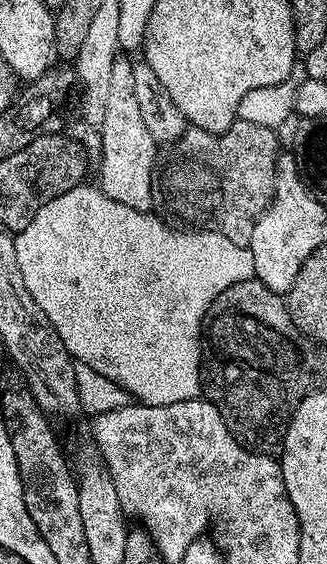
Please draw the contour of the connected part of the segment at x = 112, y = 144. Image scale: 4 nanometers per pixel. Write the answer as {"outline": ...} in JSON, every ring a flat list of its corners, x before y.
{"outline":[[118,55,117,61,111,66,111,94,107,98,107,114,101,127,101,181,99,187,107,198,115,202,123,202,123,206,131,206,142,210,148,209,149,199,153,196,155,176,153,180,153,163,157,160,158,145,153,142,148,133,147,125,143,122,142,111,135,98,135,87,132,81,134,61,128,55]]}

